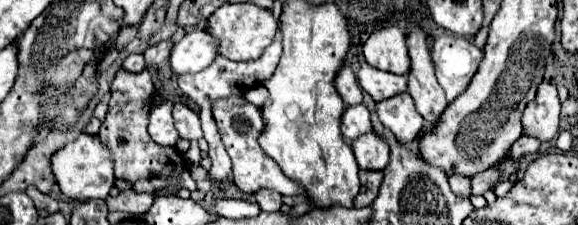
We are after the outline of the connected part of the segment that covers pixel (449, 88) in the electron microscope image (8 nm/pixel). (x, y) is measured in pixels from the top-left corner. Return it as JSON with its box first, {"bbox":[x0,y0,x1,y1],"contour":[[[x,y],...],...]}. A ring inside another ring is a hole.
{"bbox":[431,35,481,101],"contour":[[[443,35],[431,41],[431,57],[437,81],[443,87],[447,101],[453,101],[467,89],[471,77],[475,75],[481,61],[481,49],[465,37]]]}

